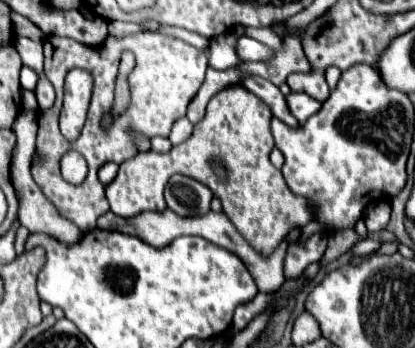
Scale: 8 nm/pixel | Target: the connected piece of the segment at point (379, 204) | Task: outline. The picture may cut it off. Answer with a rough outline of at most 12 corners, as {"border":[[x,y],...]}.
{"border":[[376,201],[364,211],[370,233],[386,229],[390,203]]}

